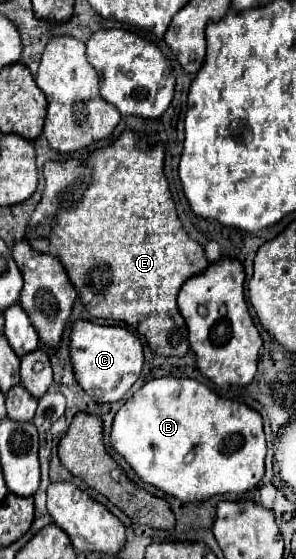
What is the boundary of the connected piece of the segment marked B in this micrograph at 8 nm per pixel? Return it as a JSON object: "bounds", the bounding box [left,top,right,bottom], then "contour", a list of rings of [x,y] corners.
{"bounds":[110,377,266,503],"contour":[[[188,377],[144,383],[114,415],[110,445],[144,483],[182,503],[200,503],[216,495],[240,499],[264,477],[266,441],[260,413],[226,401]]]}

